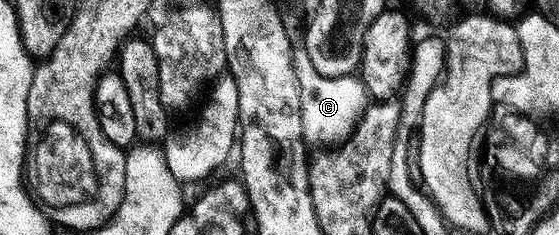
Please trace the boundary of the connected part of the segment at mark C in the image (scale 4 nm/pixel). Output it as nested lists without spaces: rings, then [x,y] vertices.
[[[305,49],[295,50],[294,68],[302,90],[302,134],[307,144],[334,145],[345,139],[368,103],[366,88],[363,87],[361,78],[329,79],[316,73],[316,69],[312,69],[312,61],[308,61]]]

